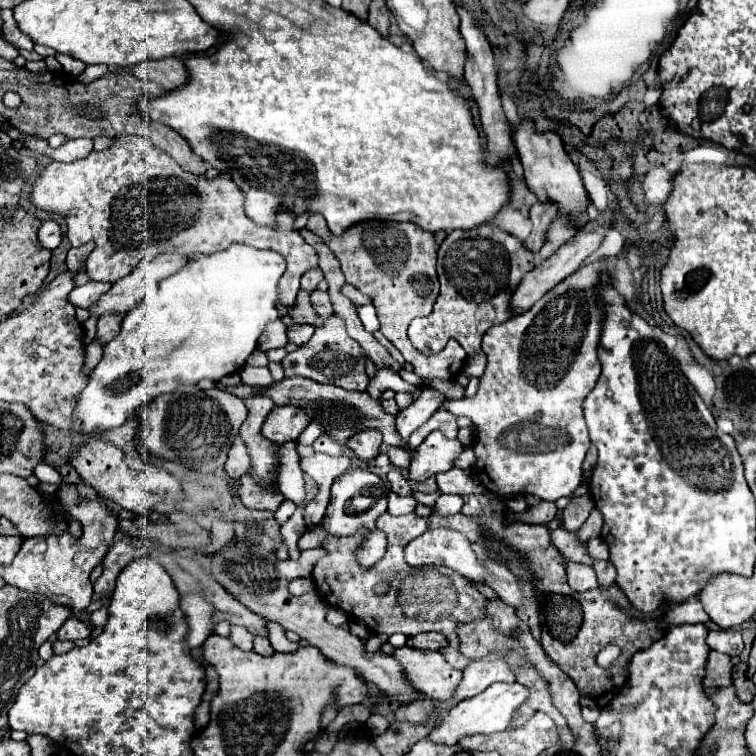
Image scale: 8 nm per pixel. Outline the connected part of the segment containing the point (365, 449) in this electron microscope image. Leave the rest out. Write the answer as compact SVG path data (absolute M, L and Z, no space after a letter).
M364 430L364 432L356 432L354 436L350 436L348 440L348 448L352 450L352 456L370 460L374 456L378 456L378 448L382 444L382 436L376 430Z

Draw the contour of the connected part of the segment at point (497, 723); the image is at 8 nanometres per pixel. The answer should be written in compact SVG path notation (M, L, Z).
M496 682L490 688L486 688L482 694L460 700L452 712L448 714L448 718L442 722L440 728L430 732L430 738L436 744L456 744L462 736L470 736L470 734L494 734L494 732L504 732L510 724L514 714L518 712L518 708L528 700L530 690L524 684L512 682L512 684L502 684Z

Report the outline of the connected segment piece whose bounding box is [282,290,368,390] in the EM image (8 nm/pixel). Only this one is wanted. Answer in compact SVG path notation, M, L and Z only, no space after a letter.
M304 290L298 292L298 298L294 302L290 316L298 324L312 324L314 336L310 338L308 344L300 346L296 352L286 354L286 358L282 360L286 378L304 376L304 378L310 378L310 380L316 380L322 384L338 384L340 388L346 388L346 390L366 390L366 386L368 386L366 360L368 358L364 356L364 350L360 348L360 344L356 344L356 340L352 340L348 336L348 332L344 328L344 320L340 320L340 316L332 314L328 318L322 318L320 314L316 314L316 310L310 302L310 292L304 292Z

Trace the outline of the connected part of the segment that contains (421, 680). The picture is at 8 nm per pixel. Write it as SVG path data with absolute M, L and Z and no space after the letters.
M398 648L394 658L404 666L414 688L434 700L450 700L462 680L462 672L452 668L440 652Z

